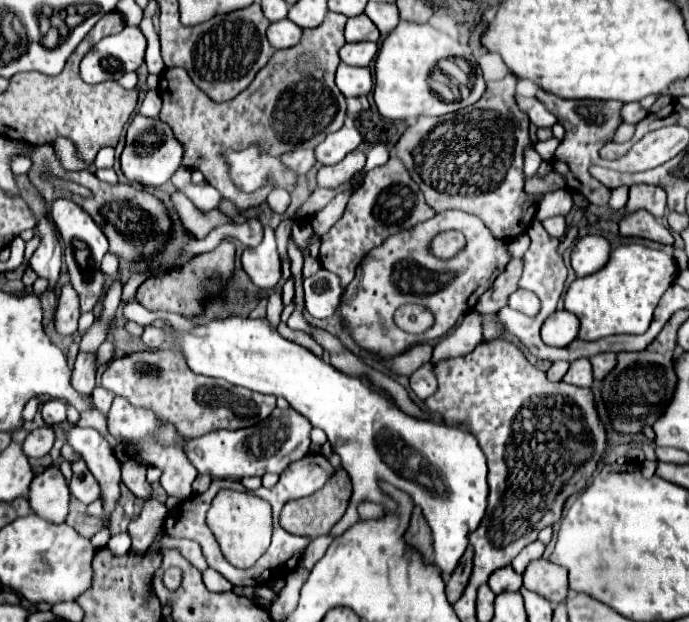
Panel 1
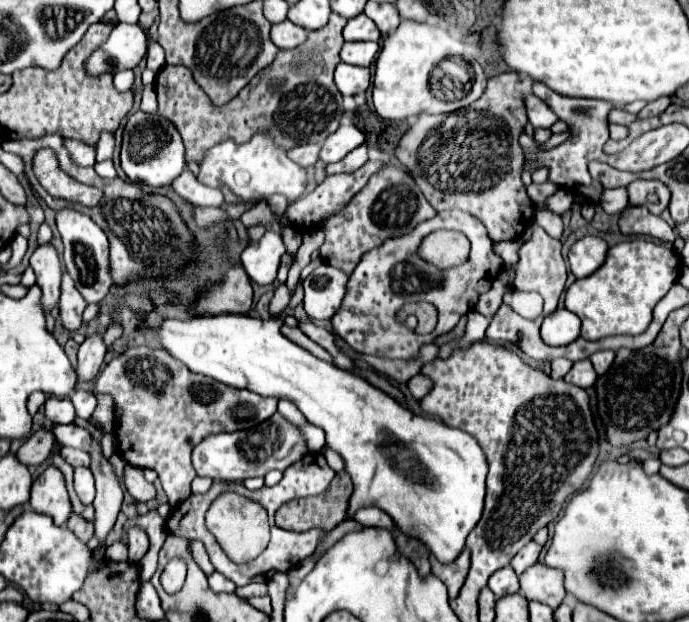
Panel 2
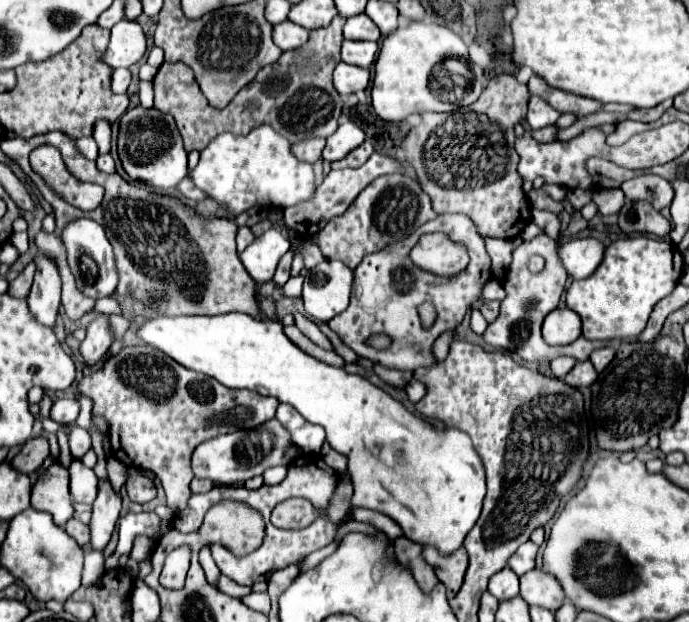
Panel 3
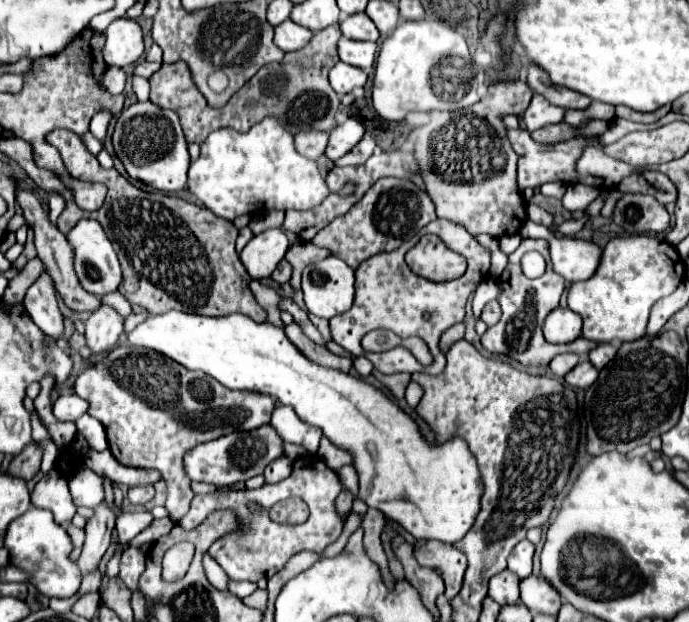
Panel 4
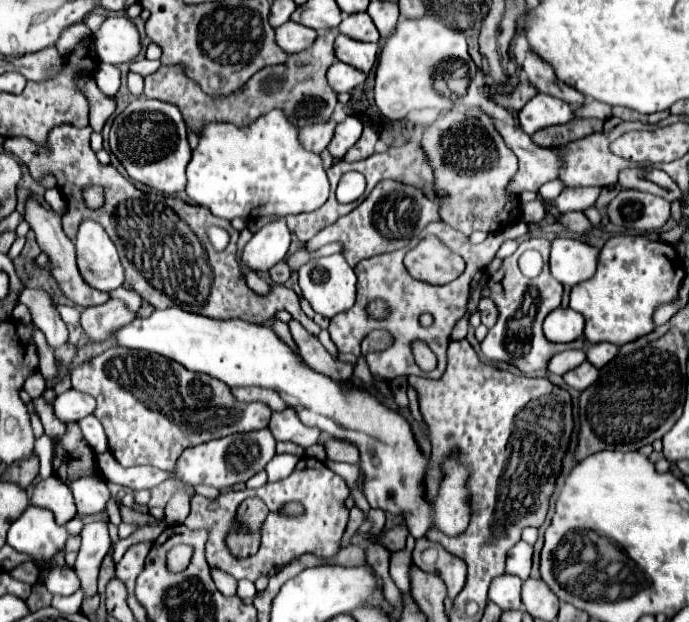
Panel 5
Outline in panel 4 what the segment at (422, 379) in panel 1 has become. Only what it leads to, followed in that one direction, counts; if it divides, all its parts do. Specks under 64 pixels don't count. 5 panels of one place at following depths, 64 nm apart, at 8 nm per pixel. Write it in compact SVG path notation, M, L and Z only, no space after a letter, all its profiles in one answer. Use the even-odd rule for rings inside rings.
M410 382L408 388L406 388L406 402L408 402L408 406L418 406L420 398L422 398L422 388L416 382Z

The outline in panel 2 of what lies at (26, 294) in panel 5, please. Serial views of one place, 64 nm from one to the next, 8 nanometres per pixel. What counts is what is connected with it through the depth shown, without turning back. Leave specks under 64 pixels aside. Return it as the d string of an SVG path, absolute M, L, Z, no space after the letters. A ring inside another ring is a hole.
M52 244L38 246L38 250L30 258L30 266L36 274L36 284L42 290L40 306L44 312L52 312L52 308L58 306L60 300L60 278L62 278L62 266L56 248Z

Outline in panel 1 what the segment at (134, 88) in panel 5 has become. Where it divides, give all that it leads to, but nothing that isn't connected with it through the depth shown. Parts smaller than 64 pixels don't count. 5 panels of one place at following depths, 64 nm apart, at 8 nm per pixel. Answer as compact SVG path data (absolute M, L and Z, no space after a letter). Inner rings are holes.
M148 90L146 92L146 98L144 98L142 106L140 106L140 114L146 114L146 116L152 116L154 118L154 116L158 116L160 106L162 106L162 100L160 100L158 92L156 90Z

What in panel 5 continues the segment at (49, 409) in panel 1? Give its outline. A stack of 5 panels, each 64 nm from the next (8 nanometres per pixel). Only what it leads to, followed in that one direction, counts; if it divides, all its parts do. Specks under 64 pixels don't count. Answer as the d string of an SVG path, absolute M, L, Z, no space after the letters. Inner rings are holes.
M74 388L62 392L54 402L54 414L62 422L78 422L90 416L96 408L96 400L84 392L76 392Z

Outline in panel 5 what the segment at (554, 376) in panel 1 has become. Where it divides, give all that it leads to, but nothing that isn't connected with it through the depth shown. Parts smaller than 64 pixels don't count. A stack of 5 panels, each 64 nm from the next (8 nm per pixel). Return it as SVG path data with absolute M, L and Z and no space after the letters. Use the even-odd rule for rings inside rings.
M564 350L564 352L560 352L560 354L556 354L552 360L550 360L550 364L548 364L548 370L552 372L552 374L566 374L568 370L572 370L572 368L576 368L578 364L582 364L586 360L586 354L584 354L584 350Z

